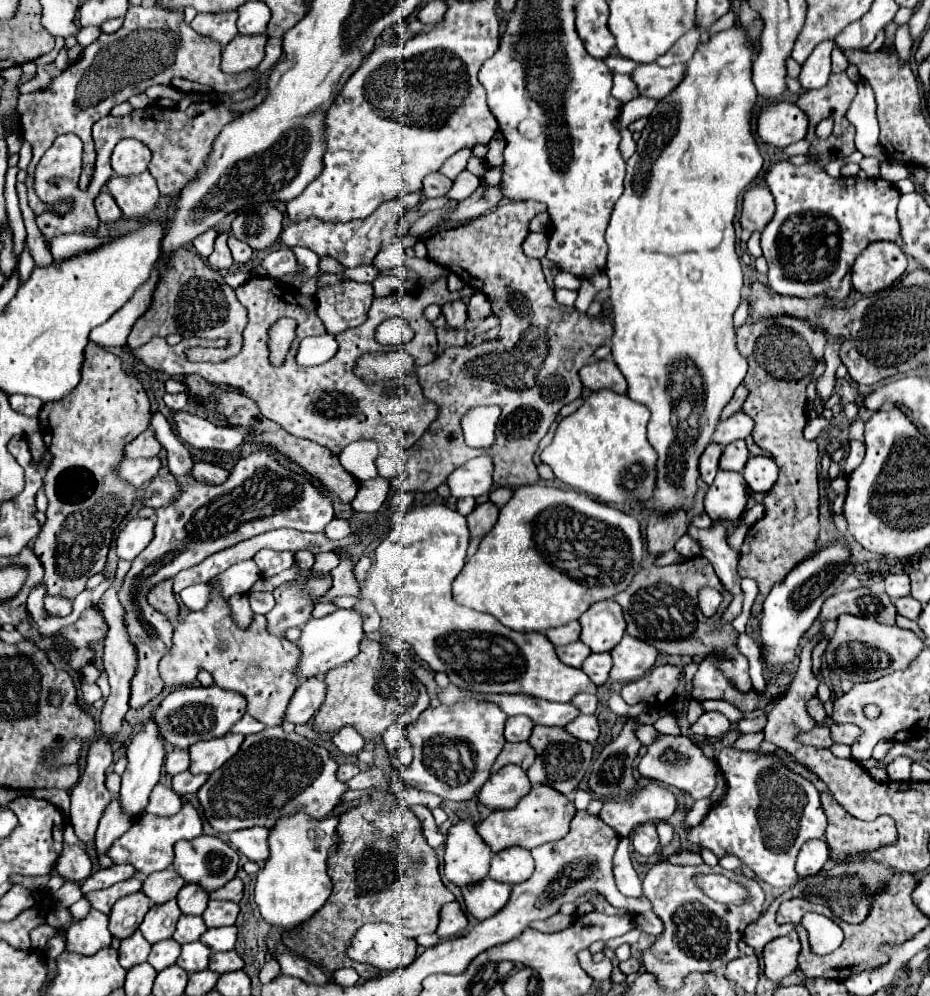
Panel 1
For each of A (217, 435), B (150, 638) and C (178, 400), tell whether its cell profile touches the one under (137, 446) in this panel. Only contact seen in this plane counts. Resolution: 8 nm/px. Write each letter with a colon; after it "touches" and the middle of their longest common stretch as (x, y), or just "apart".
A: apart
B: touches (155, 437)
C: apart

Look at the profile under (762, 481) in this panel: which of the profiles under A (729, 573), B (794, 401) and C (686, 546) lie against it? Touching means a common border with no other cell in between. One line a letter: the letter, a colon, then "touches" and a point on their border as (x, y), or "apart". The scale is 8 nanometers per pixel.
A: apart
B: touches (778, 471)
C: apart

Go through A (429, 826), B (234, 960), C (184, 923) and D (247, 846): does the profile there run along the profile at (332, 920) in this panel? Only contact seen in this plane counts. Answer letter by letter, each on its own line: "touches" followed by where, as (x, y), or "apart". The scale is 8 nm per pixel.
A: touches (420, 829)
B: apart
C: apart
D: apart

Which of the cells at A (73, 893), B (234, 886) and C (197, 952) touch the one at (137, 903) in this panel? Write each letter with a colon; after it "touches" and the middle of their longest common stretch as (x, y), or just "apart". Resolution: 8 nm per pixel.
A: apart
B: apart
C: apart

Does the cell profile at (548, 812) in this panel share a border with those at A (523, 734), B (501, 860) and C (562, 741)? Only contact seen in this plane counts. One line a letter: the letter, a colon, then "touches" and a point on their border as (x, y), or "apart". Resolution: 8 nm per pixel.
A: apart
B: touches (511, 846)
C: touches (553, 789)

